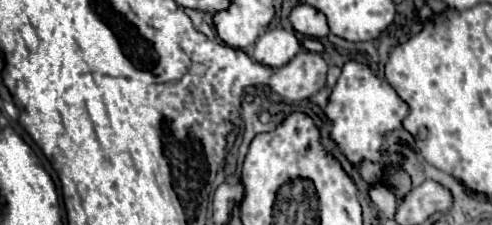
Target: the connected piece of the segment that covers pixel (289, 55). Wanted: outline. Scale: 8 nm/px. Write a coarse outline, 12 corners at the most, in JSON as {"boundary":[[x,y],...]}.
{"boundary":[[271,29],[255,41],[253,59],[269,67],[291,61],[301,45]]}

